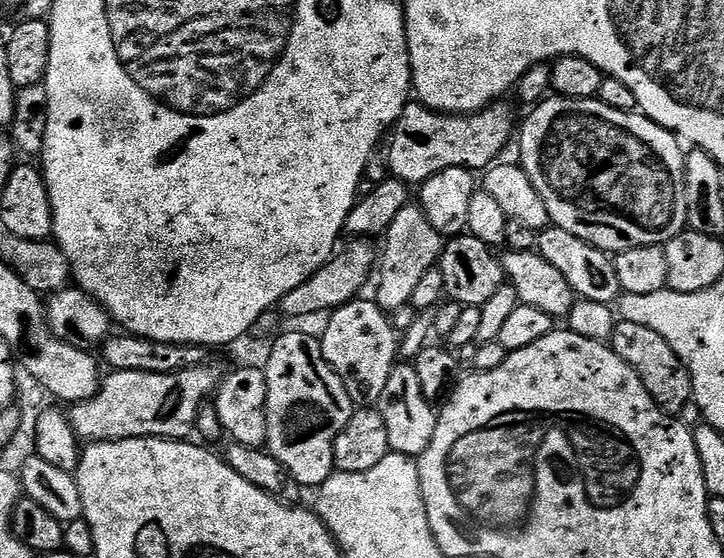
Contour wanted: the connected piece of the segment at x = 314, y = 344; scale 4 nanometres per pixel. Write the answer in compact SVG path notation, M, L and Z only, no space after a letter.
M286 333L277 335L271 345L272 353L268 356L268 364L263 365L264 377L268 393L266 394L266 445L267 451L284 467L293 481L296 480L304 488L319 489L327 482L336 467L334 462L334 442L338 442L338 434L350 422L354 405L342 378L326 362L320 340L307 337L306 334Z

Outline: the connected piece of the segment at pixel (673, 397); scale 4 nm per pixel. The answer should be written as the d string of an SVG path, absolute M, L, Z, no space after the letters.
M620 320L613 330L610 347L618 354L618 358L622 358L622 362L626 362L626 366L630 366L630 370L634 370L634 374L638 374L642 386L646 386L646 390L665 412L680 414L676 412L693 403L690 374L682 358L674 354L670 342L666 342L658 330L650 330L650 326L641 326L638 322Z

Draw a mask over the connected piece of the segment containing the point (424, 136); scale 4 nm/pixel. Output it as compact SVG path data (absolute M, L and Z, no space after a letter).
M409 102L390 132L392 145L386 150L390 173L409 186L419 186L447 168L487 169L501 159L500 151L517 128L518 116L516 120L508 102L497 102L471 114L445 114Z

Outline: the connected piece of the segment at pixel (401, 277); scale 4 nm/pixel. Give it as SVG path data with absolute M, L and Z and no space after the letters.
M410 202L402 210L398 210L398 218L390 222L382 243L384 253L382 250L378 256L380 285L376 288L374 300L385 312L393 314L400 307L412 303L419 280L426 275L426 270L437 267L442 251L442 237L438 230L434 230L419 203Z

